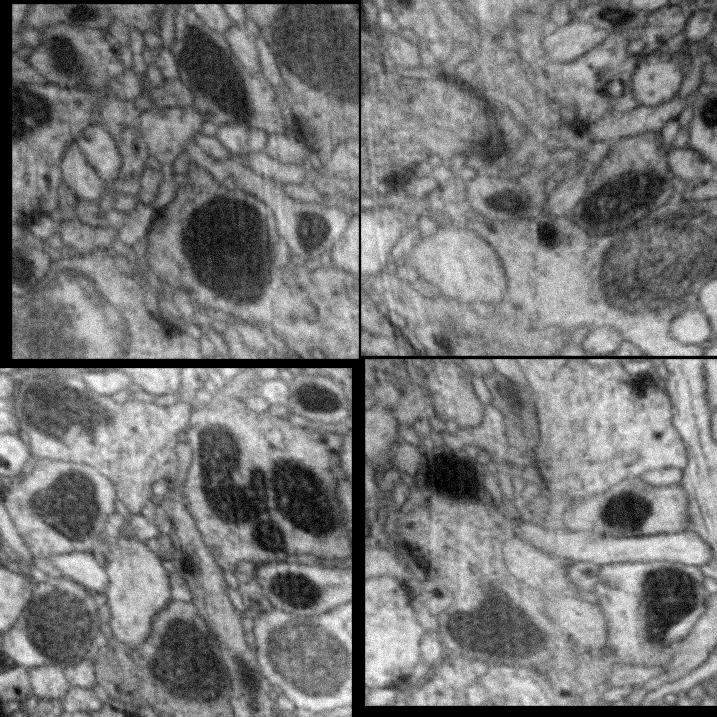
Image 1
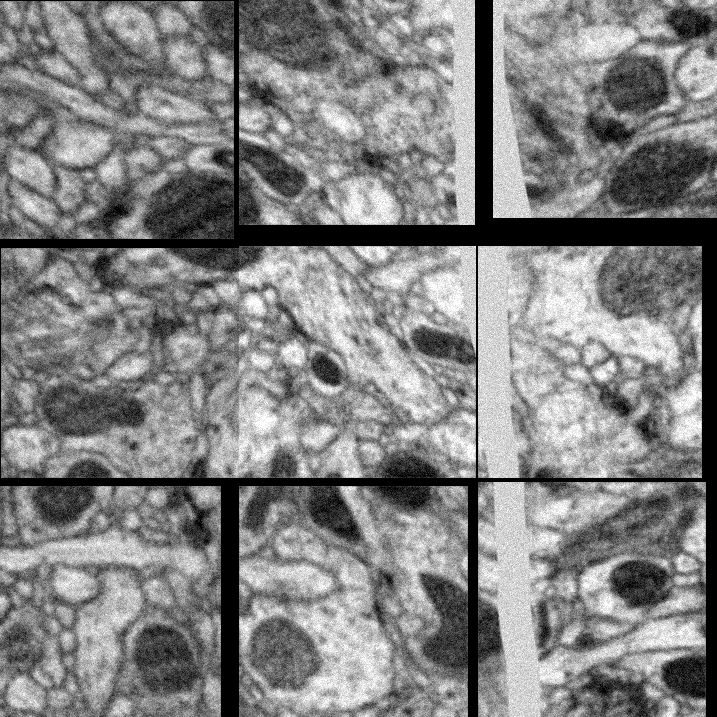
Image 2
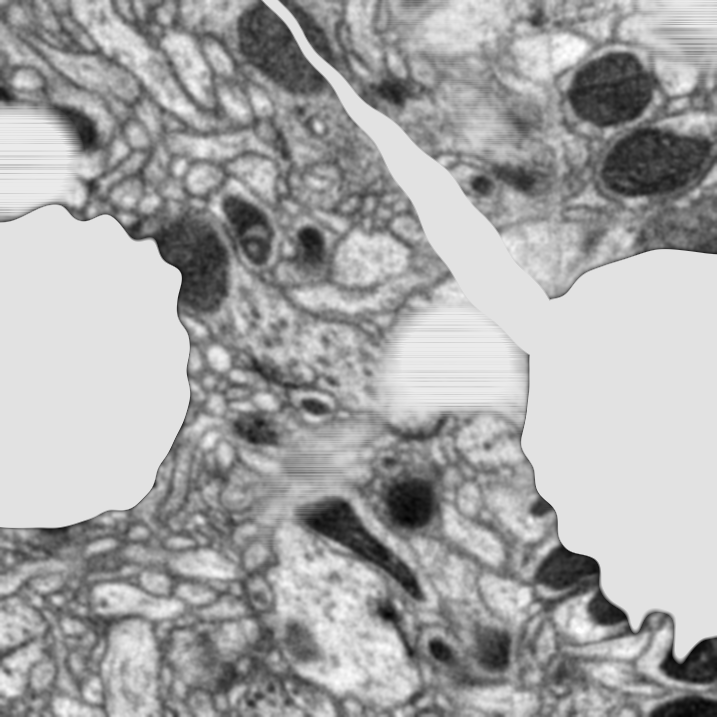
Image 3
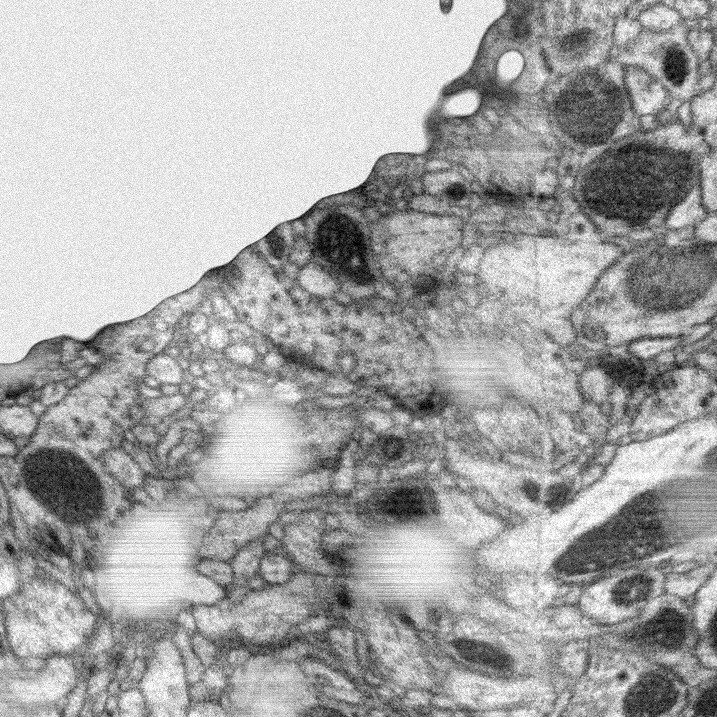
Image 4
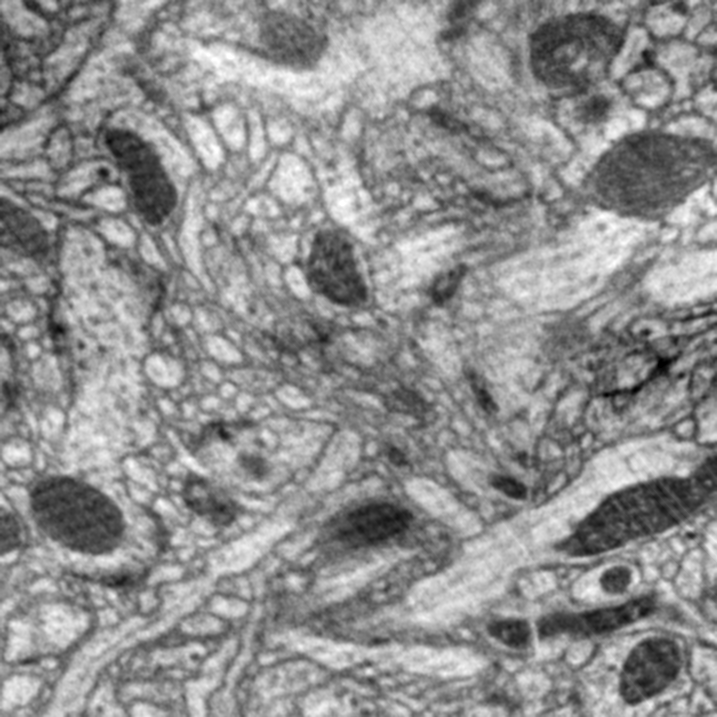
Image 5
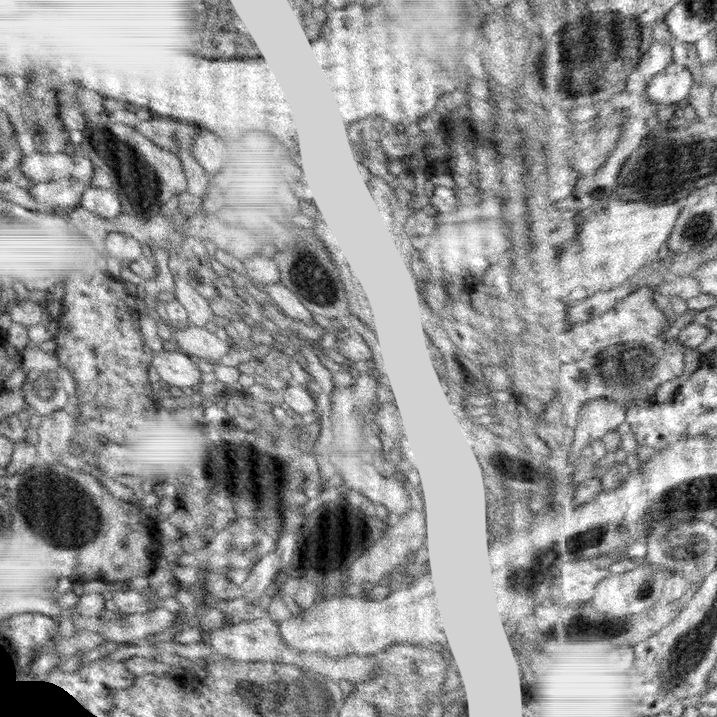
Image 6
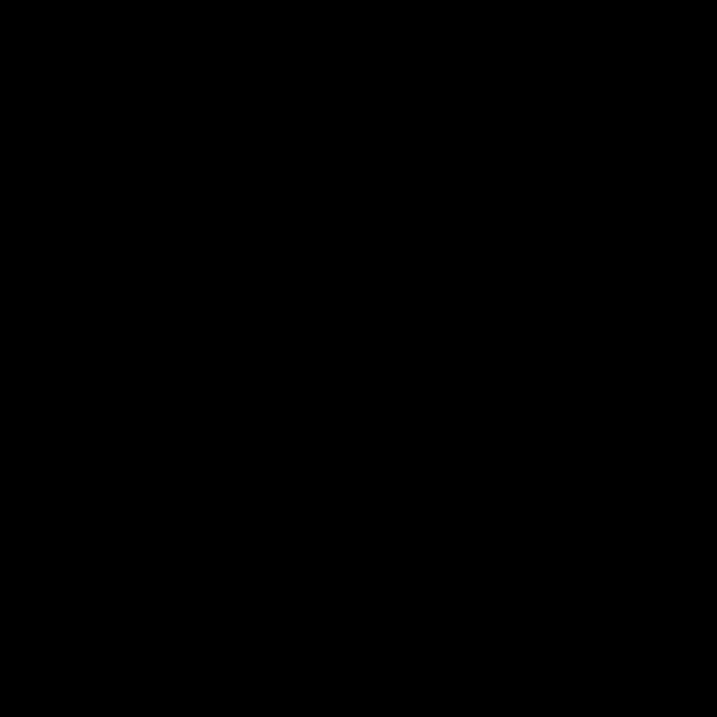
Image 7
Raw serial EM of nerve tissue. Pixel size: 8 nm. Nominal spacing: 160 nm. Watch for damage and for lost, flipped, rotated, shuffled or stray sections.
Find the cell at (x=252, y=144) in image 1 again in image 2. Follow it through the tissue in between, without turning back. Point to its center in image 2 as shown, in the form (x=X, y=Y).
(x=176, y=109)

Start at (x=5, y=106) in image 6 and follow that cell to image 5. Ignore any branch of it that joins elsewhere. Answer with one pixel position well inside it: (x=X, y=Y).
(x=26, y=95)

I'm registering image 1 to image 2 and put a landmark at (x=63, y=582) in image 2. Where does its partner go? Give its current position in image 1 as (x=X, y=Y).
(x=92, y=579)

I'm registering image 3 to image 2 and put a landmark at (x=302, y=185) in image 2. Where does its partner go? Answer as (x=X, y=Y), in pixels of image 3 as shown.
(x=283, y=245)

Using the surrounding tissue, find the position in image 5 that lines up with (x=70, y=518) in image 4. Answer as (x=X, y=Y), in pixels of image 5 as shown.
(x=78, y=543)

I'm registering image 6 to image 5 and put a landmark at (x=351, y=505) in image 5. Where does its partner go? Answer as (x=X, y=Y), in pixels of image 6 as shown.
(x=338, y=510)

